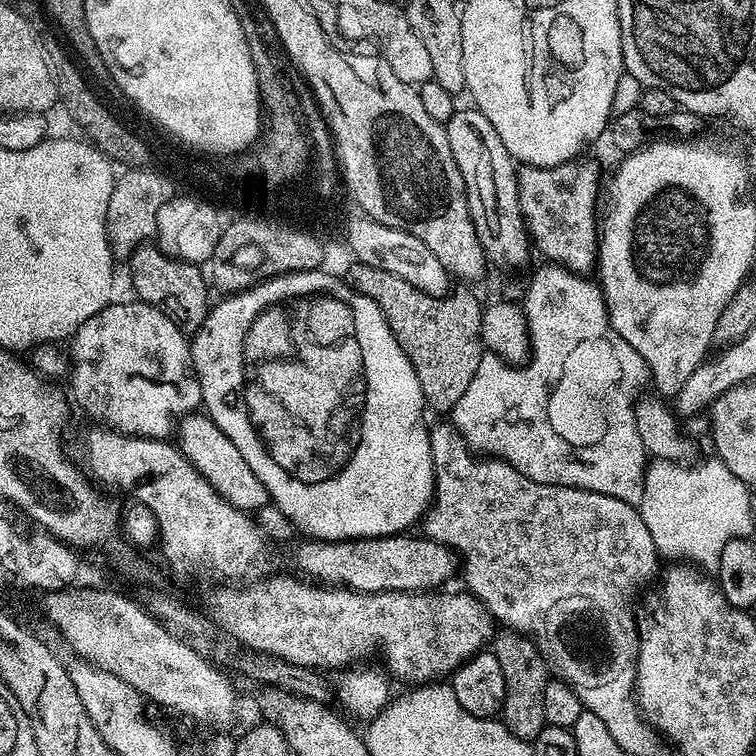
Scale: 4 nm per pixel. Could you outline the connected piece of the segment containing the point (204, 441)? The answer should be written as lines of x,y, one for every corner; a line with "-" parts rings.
185,415
183,417
183,420
185,419
184,425
181,428
179,425
178,436
180,432
180,440
178,439
178,447
188,457
188,462
199,470
204,481
223,500
228,501
232,507
240,512
252,514
263,507
264,504
269,503
270,497
266,486
262,486
262,482
258,482
254,470
250,470
250,466
246,466
242,454
238,454
238,450
234,450
234,442
230,442
224,434
219,432
207,415
192,415

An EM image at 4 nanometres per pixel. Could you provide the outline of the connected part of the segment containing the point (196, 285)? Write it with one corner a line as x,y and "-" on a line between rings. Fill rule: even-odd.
136,246
130,252
132,261
129,262
128,268
132,271
135,299
168,313
185,325
186,323
192,324
191,326
202,324
210,307
210,299
208,300
210,284
207,279
204,281
204,276
200,273
201,269
197,265
167,256
159,247
144,247
148,246

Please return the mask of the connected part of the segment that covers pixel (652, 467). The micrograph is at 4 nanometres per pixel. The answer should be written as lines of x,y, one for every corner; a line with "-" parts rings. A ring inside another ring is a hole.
718,458
711,459
700,466
685,466
670,460
653,459
645,469
642,502
638,506
640,517
654,538
656,551
661,557
691,562
708,572
714,572
720,565
726,542
747,539
754,526
751,489

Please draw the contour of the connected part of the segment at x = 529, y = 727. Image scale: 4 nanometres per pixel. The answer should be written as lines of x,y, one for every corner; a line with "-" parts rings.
511,630
497,631
490,641
490,650
494,658
498,658
498,666
502,666
502,678
506,680
502,723
515,739
530,742
546,727
543,698
550,681
548,662
542,658
533,640

